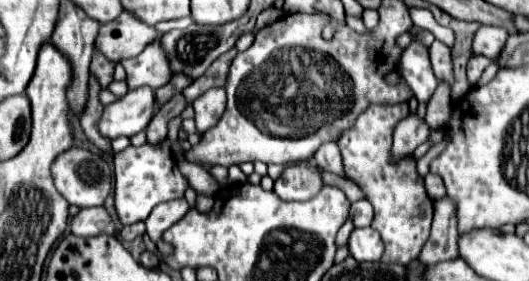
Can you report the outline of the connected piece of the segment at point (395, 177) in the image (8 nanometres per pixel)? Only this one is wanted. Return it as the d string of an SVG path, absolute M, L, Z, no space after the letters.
M407 103L399 105L371 105L355 123L353 129L345 131L337 141L347 177L355 181L375 209L375 219L371 223L373 229L381 233L385 243L385 253L381 257L383 263L399 263L409 265L415 261L429 239L431 219L433 219L433 201L427 197L423 187L423 179L417 177L415 159L401 159L397 165L391 163L391 137L393 127L407 117Z

